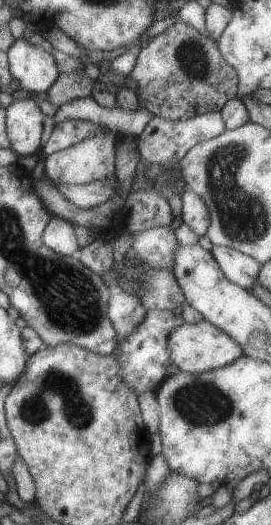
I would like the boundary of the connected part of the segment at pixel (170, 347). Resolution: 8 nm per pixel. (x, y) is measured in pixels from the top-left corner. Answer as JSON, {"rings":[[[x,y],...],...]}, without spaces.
{"rings":[[[204,320],[195,324],[181,323],[177,329],[173,329],[171,335],[167,337],[167,350],[171,364],[178,367],[180,371],[192,374],[219,369],[243,355],[241,347],[230,339],[229,335],[225,335],[223,331]]]}

